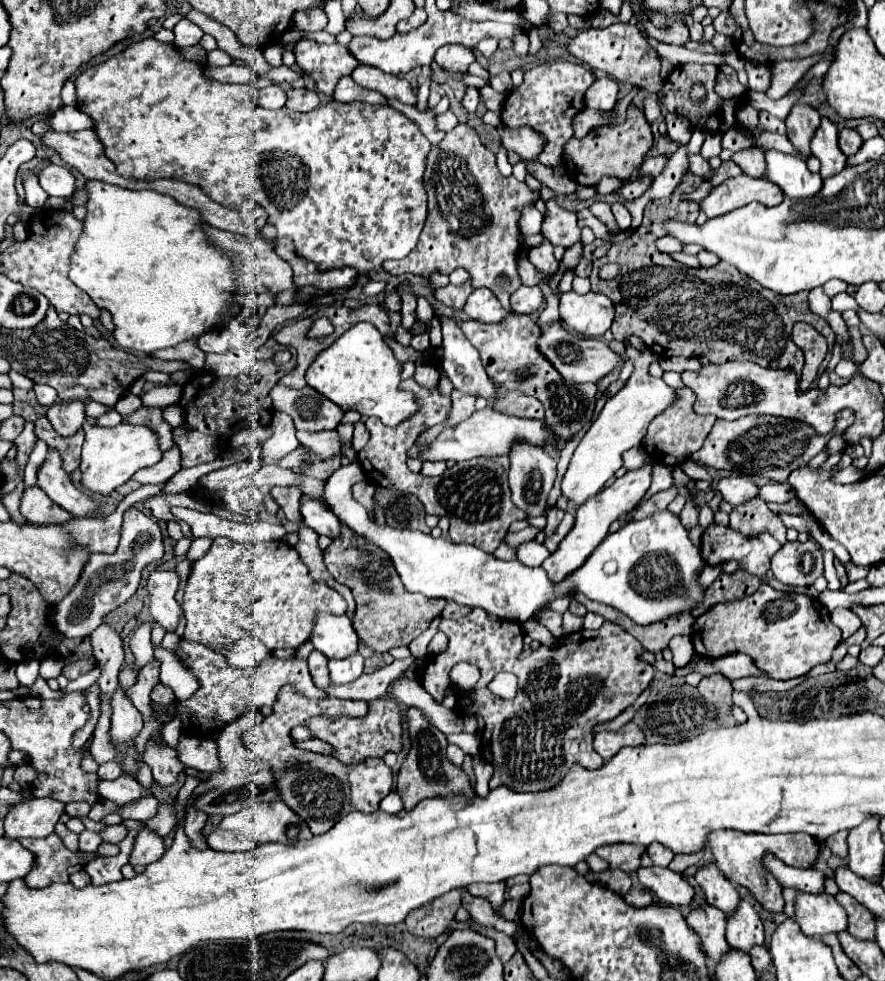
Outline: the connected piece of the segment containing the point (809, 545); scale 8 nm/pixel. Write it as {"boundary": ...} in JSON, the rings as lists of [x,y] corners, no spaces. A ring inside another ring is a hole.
{"boundary":[[[807,539],[805,543],[801,543],[801,541],[787,541],[773,555],[773,559],[771,559],[771,571],[785,585],[809,587],[809,585],[813,585],[813,581],[817,577],[823,575],[823,553],[821,553],[821,547],[813,539]]]}

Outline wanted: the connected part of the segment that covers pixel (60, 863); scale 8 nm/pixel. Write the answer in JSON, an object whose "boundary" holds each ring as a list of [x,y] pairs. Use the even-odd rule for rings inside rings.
{"boundary":[[[51,833],[43,839],[19,839],[19,843],[35,851],[35,865],[25,877],[25,885],[31,889],[43,889],[53,883],[65,883],[71,873],[81,869],[89,859],[95,859],[97,853],[81,853],[69,851],[61,843],[61,839]]]}

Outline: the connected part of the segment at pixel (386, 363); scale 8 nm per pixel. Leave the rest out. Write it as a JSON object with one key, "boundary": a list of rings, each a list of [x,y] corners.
{"boundary":[[[355,323],[313,359],[305,371],[305,381],[343,411],[355,409],[365,417],[379,417],[385,425],[395,427],[417,411],[413,395],[397,389],[399,373],[401,363],[383,341],[383,335],[371,323]]]}

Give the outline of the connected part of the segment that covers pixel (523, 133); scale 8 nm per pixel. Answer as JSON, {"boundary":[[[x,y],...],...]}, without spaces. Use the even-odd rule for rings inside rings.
{"boundary":[[[499,125],[497,131],[501,137],[501,145],[507,151],[513,151],[527,161],[533,161],[541,153],[541,147],[545,145],[543,137],[537,131],[533,131],[531,127],[521,127],[513,131],[507,125]]]}

